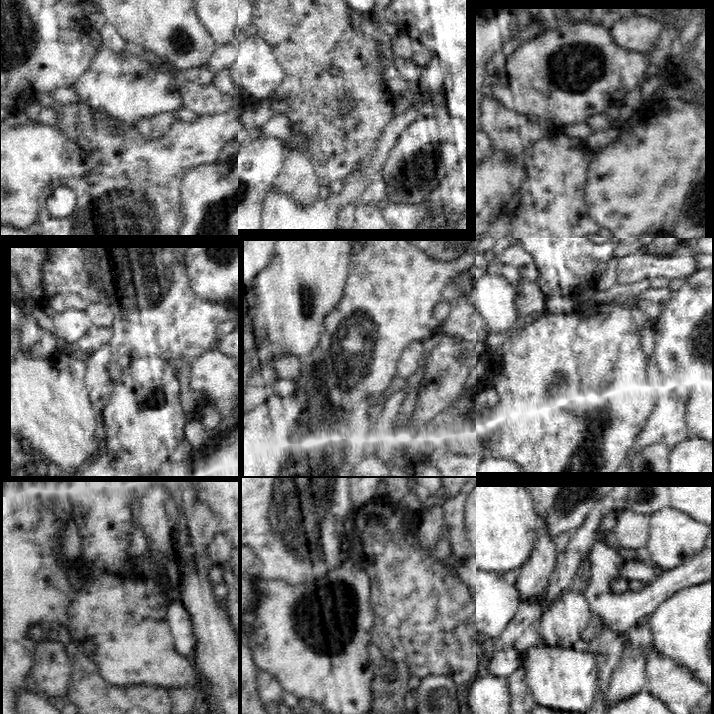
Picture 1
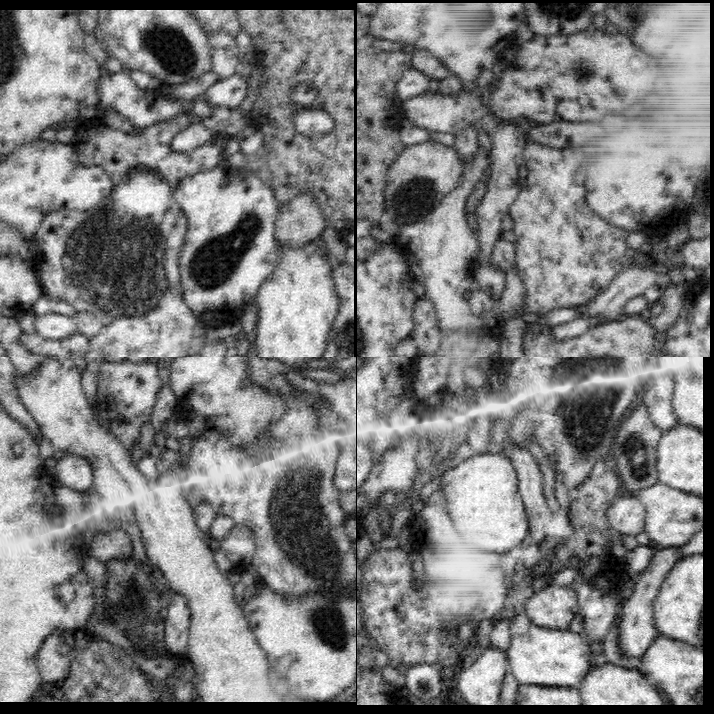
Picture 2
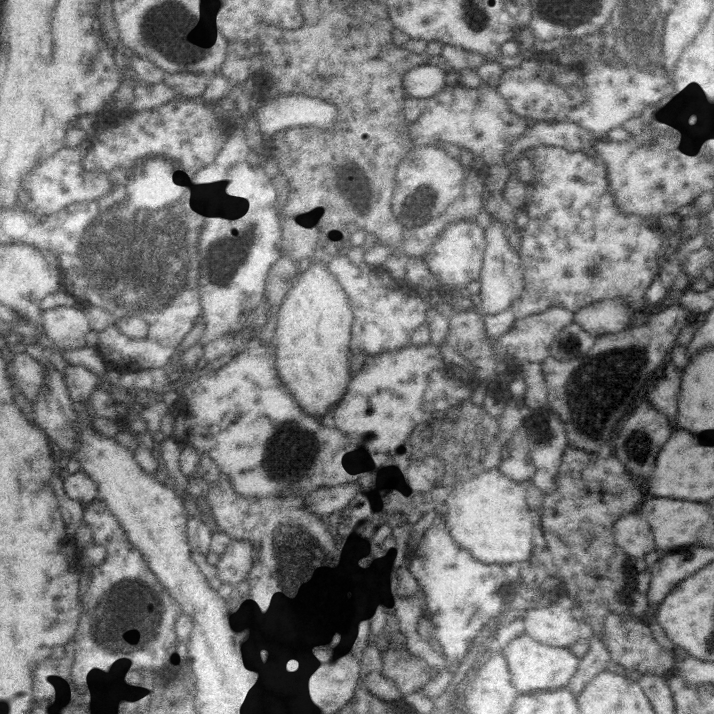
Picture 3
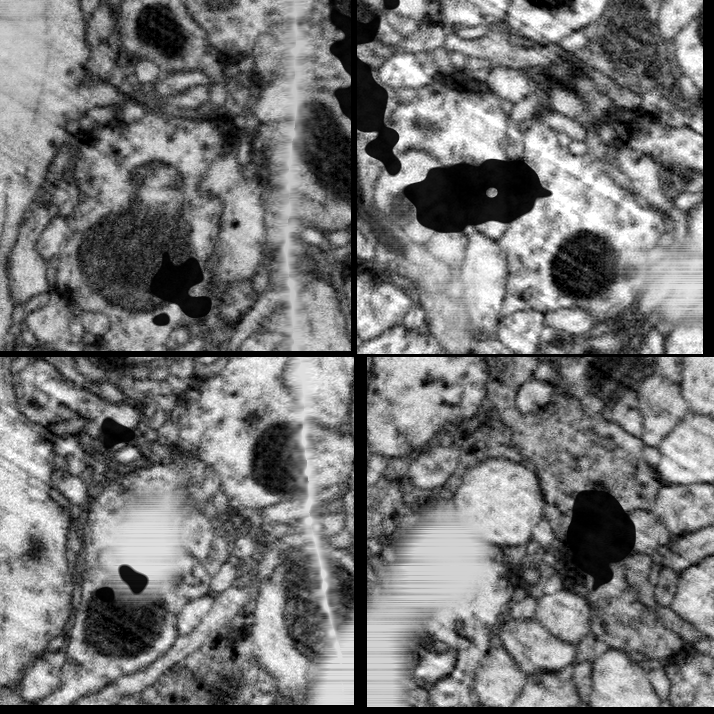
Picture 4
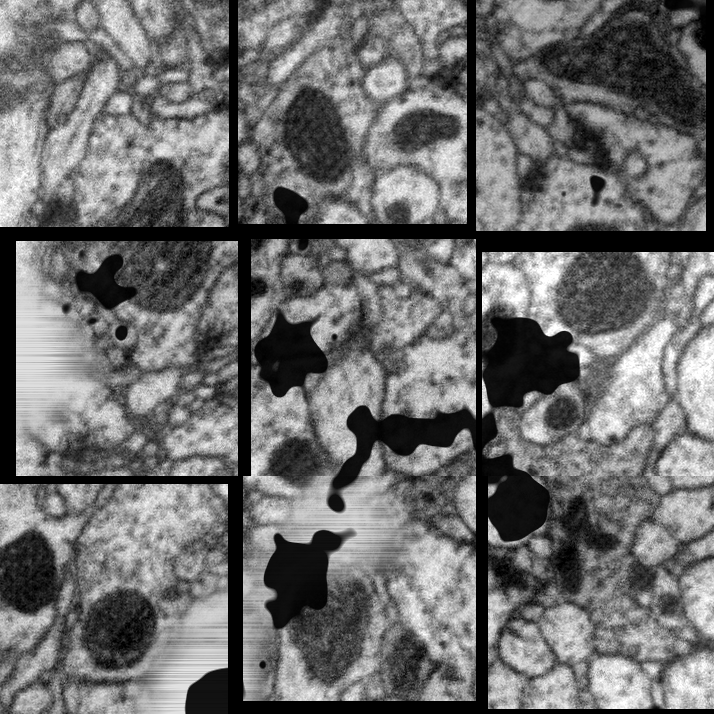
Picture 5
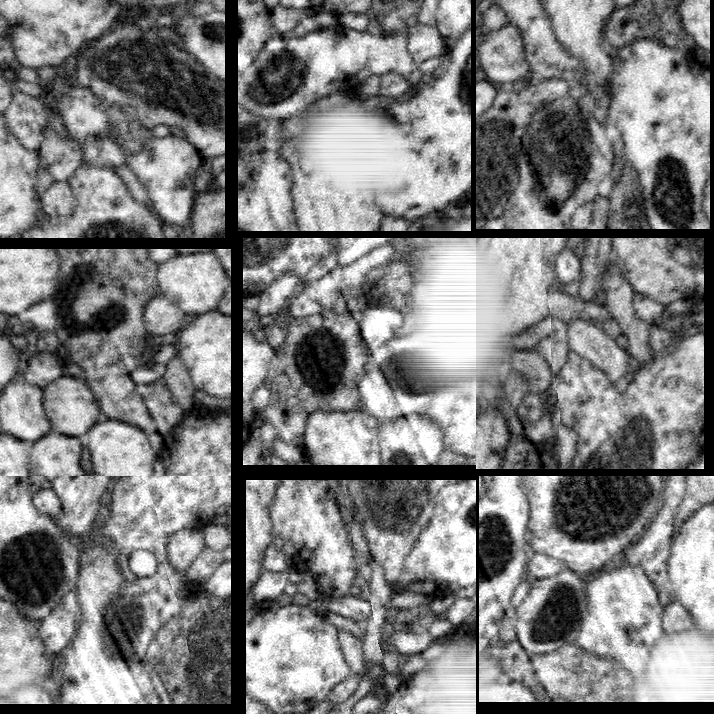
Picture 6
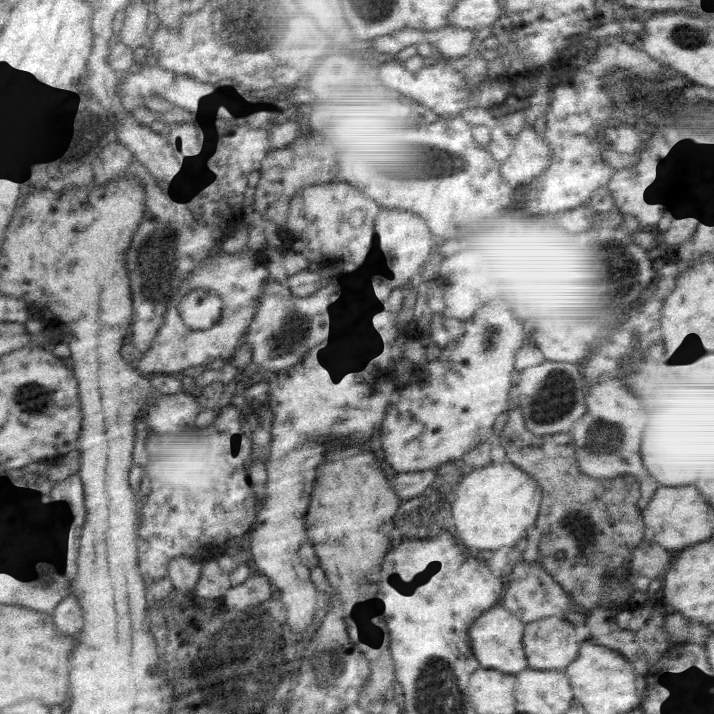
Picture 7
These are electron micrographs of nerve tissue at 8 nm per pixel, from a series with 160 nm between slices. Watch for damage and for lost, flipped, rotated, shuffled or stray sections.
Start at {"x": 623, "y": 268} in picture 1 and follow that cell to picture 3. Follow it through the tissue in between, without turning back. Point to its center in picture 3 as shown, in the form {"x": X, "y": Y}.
{"x": 611, "y": 316}

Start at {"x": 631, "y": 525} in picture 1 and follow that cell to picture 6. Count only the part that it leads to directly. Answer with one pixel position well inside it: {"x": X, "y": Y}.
{"x": 162, "y": 317}

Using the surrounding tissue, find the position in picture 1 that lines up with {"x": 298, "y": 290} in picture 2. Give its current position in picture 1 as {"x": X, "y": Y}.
{"x": 308, "y": 282}

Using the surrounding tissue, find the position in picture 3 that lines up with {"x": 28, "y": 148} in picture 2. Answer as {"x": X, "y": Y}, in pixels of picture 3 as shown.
{"x": 39, "y": 137}

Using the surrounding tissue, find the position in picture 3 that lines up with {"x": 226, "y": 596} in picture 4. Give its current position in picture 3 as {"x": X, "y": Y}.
{"x": 229, "y": 599}

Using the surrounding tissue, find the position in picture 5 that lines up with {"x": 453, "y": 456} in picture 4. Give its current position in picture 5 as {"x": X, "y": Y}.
{"x": 456, "y": 469}

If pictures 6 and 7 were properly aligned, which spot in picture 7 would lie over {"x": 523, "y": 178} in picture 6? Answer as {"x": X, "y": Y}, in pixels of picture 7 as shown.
{"x": 291, "y": 674}

